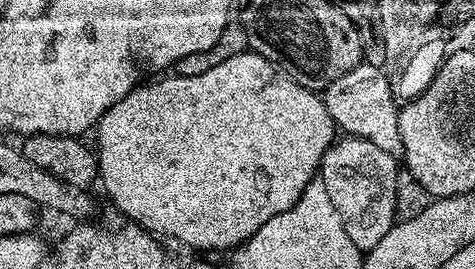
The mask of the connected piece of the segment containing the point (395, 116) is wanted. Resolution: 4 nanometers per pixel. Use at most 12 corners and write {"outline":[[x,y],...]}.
{"outline":[[361,64],[321,94],[344,135],[399,156],[397,97]]}

